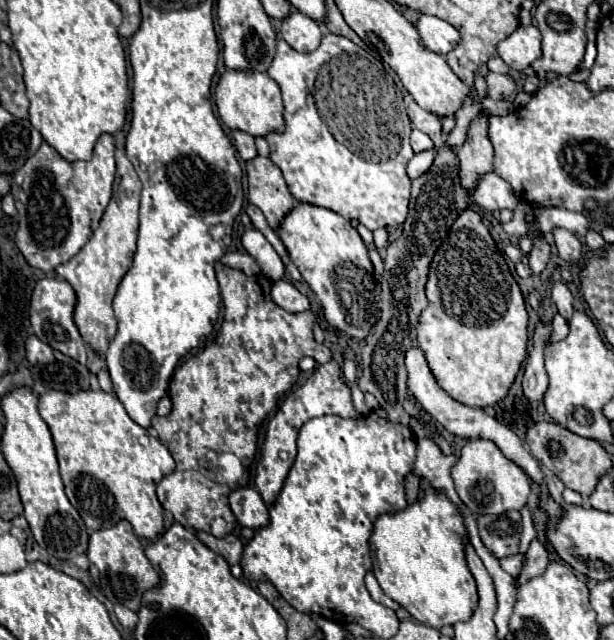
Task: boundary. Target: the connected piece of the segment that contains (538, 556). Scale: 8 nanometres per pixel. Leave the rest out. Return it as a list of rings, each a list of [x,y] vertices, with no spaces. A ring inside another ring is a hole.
[[[533,540],[529,550],[527,550],[527,562],[525,562],[521,576],[517,578],[517,584],[527,582],[527,578],[533,578],[535,574],[541,574],[547,564],[549,564],[549,560],[547,560],[545,548],[539,544],[539,540]]]

